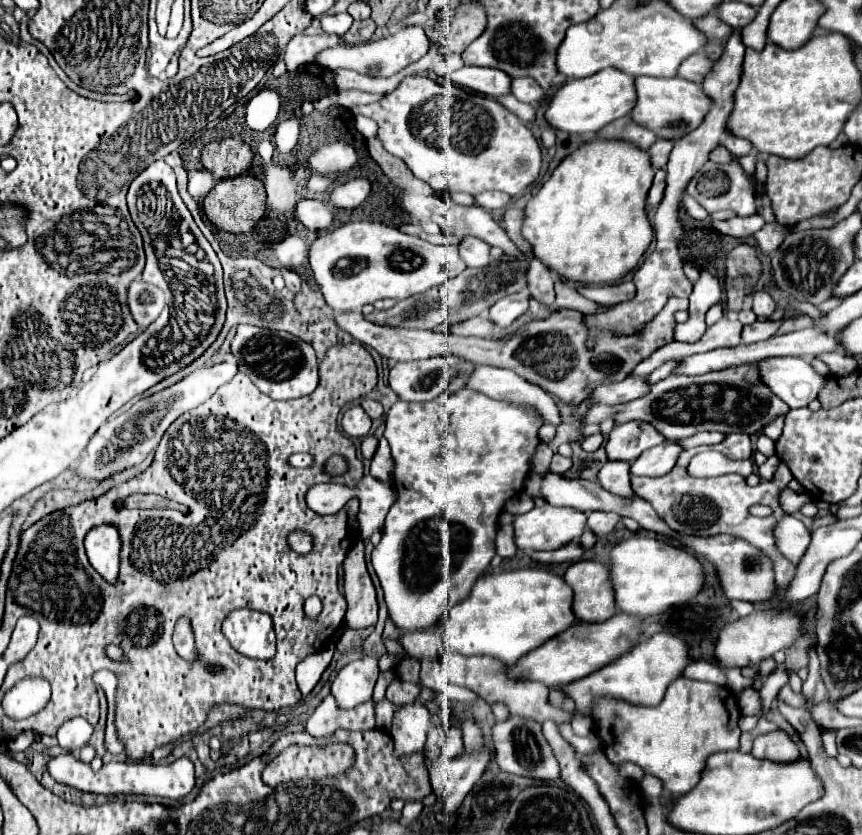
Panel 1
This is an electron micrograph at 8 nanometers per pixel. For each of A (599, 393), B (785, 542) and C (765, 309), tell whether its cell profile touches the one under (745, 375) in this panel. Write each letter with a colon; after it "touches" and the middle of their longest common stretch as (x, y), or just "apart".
A: touches (624, 402)
B: apart
C: apart

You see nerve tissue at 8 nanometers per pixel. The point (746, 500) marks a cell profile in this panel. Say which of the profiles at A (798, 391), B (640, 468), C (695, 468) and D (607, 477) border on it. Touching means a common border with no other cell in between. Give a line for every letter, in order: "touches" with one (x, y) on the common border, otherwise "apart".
A: apart
B: touches (659, 475)
C: touches (710, 476)
D: touches (631, 484)

